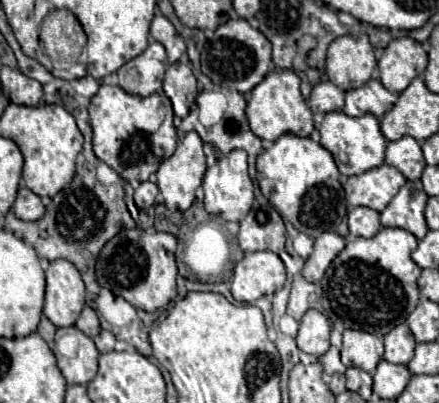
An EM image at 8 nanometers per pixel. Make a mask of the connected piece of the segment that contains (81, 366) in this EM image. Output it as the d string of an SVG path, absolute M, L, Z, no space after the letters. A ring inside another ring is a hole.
M61 327L61 329L57 329L53 351L55 351L55 357L57 357L57 367L61 369L61 373L65 375L65 379L67 379L69 385L75 385L75 383L77 385L87 385L95 377L99 351L95 349L93 339L89 339L77 327ZM65 335L73 335L77 339L77 351L71 357L67 357L67 355L61 353L59 341Z

